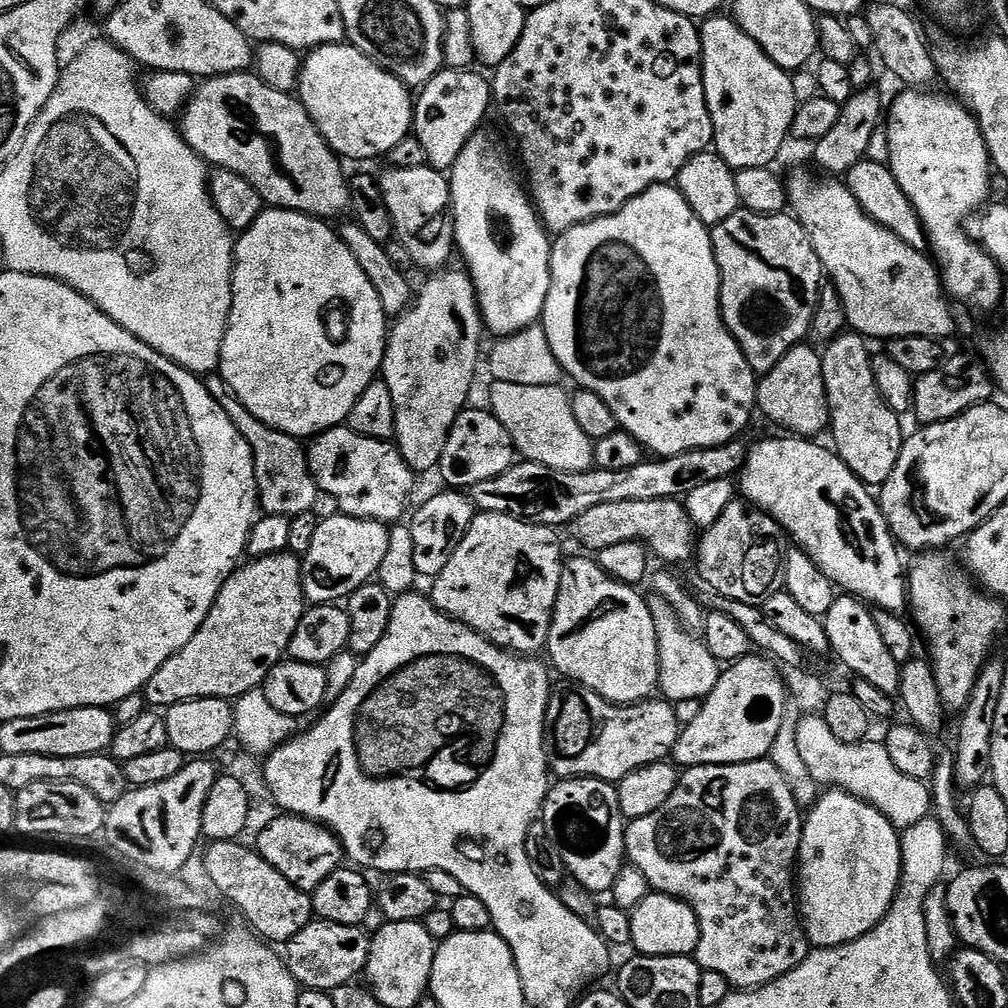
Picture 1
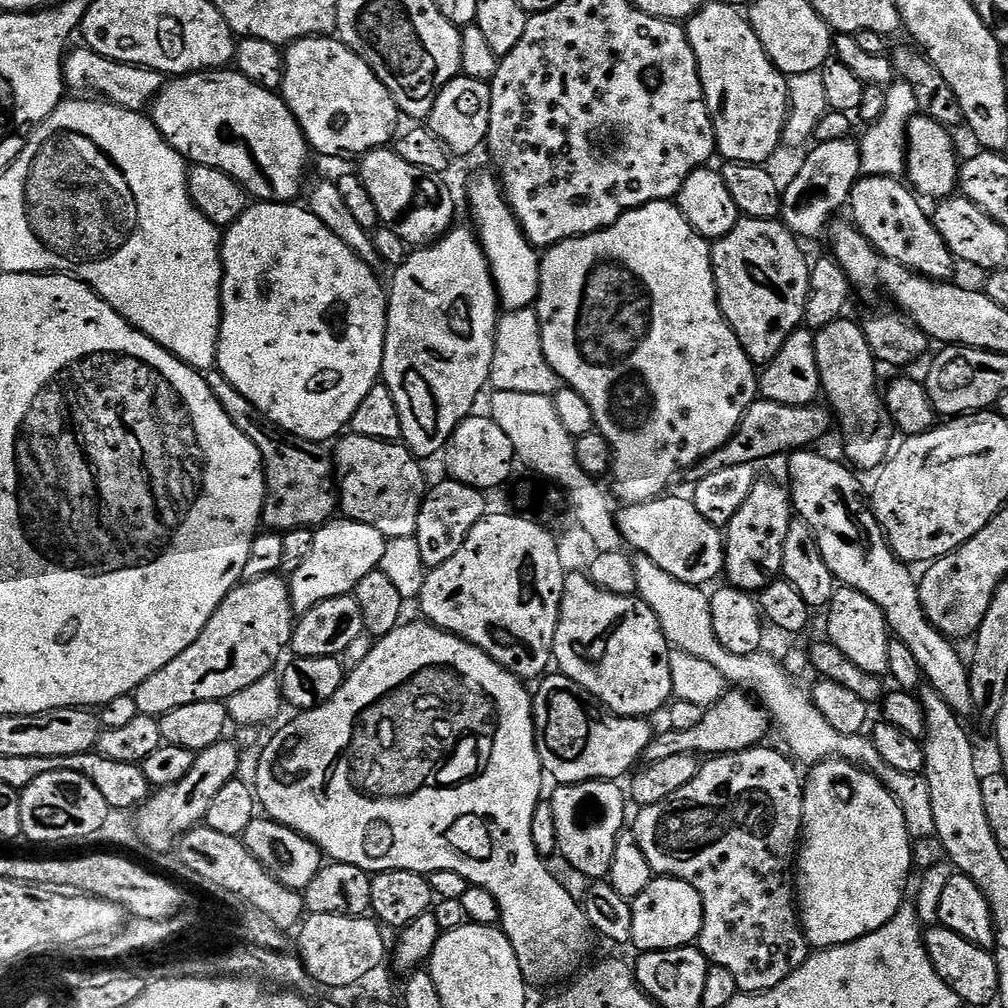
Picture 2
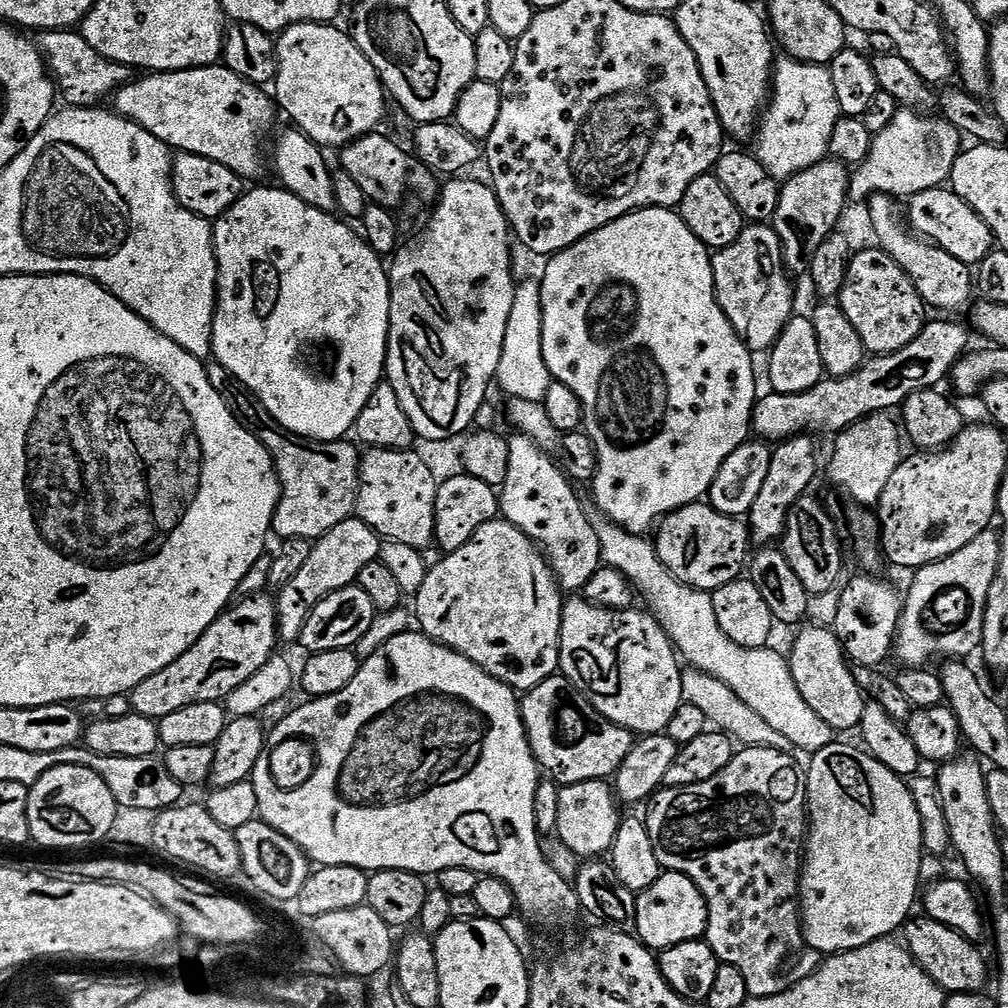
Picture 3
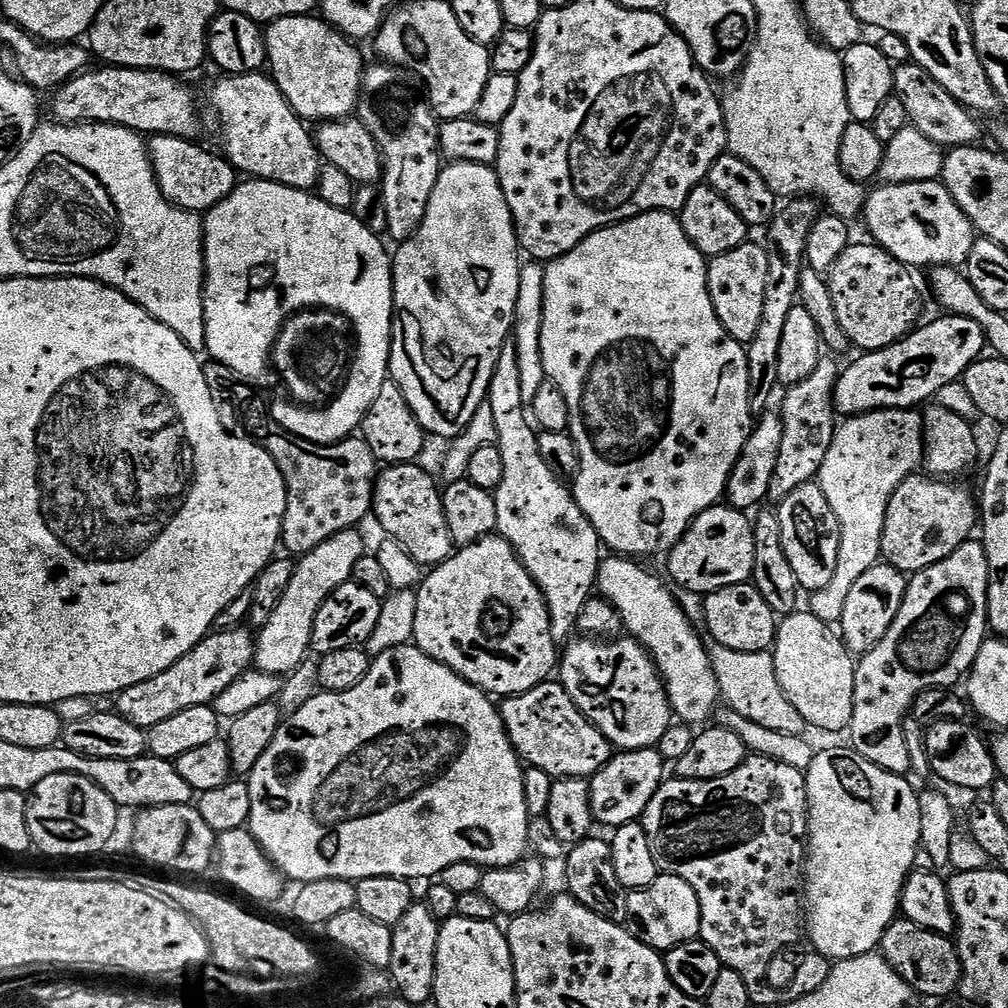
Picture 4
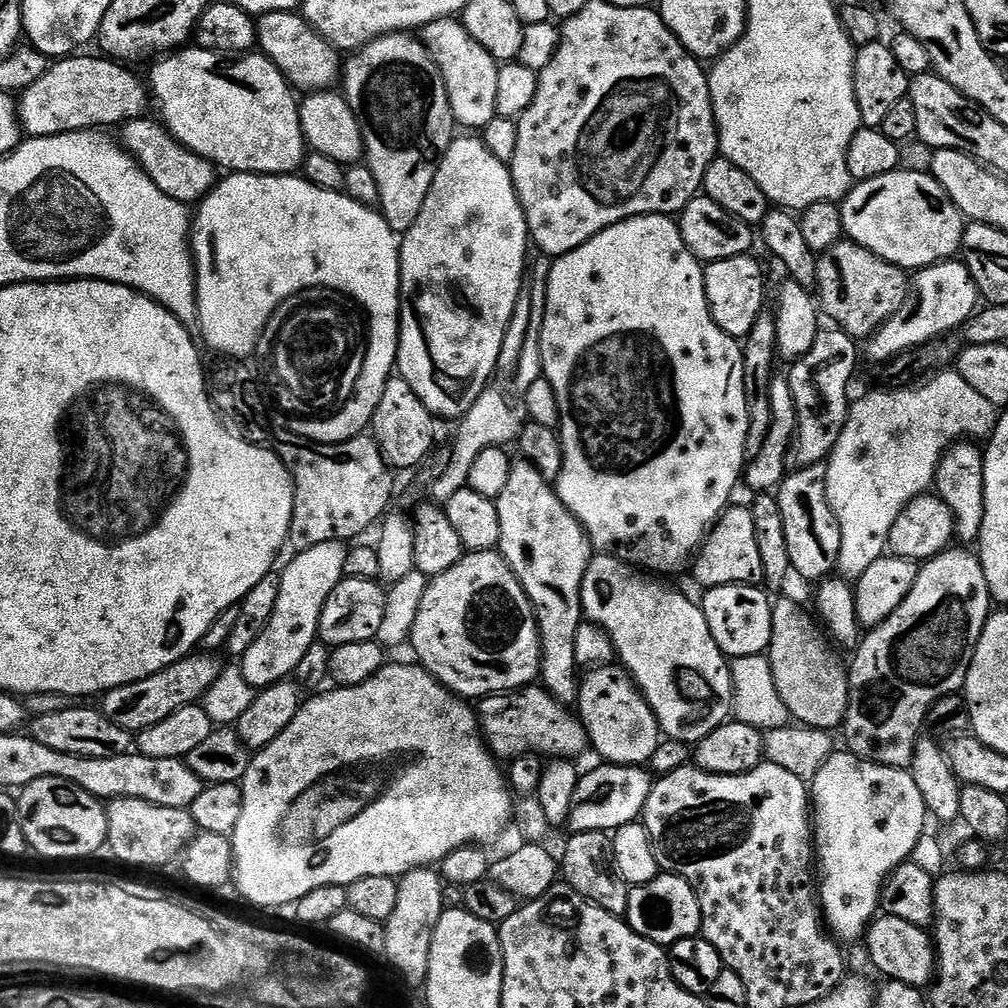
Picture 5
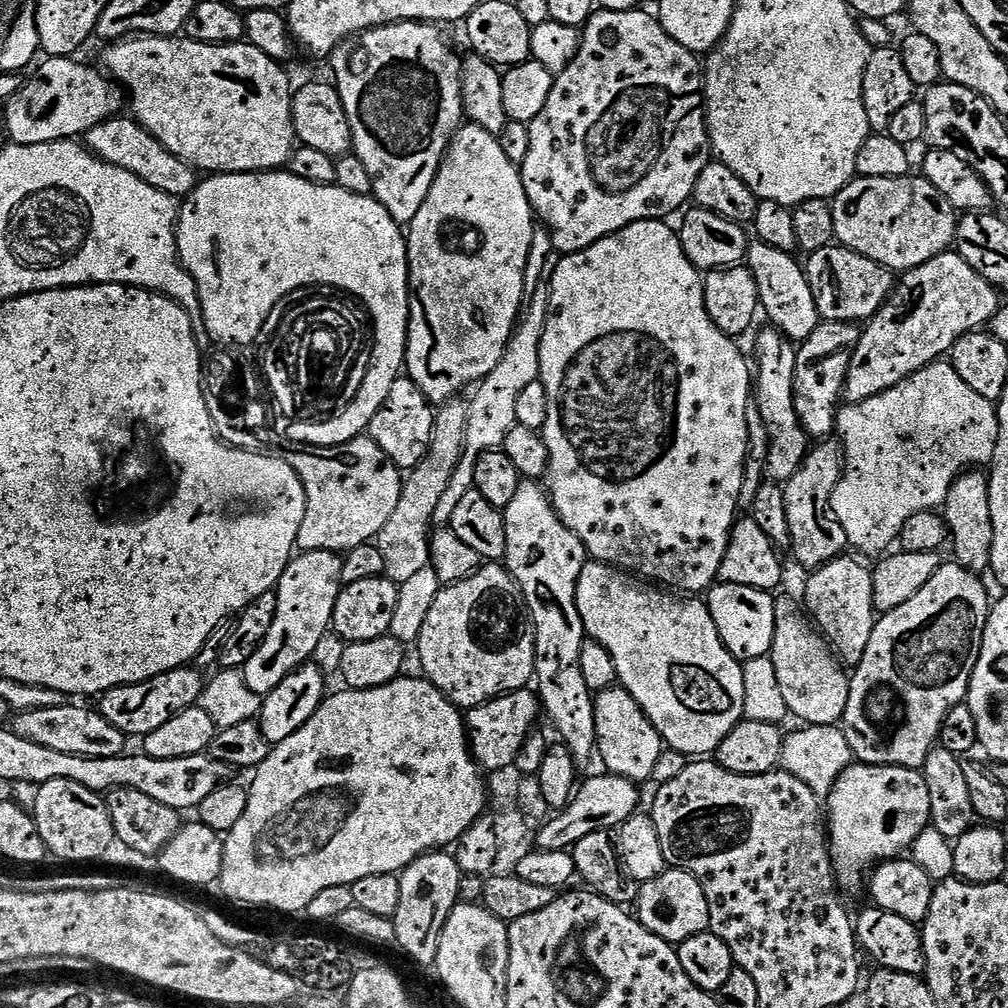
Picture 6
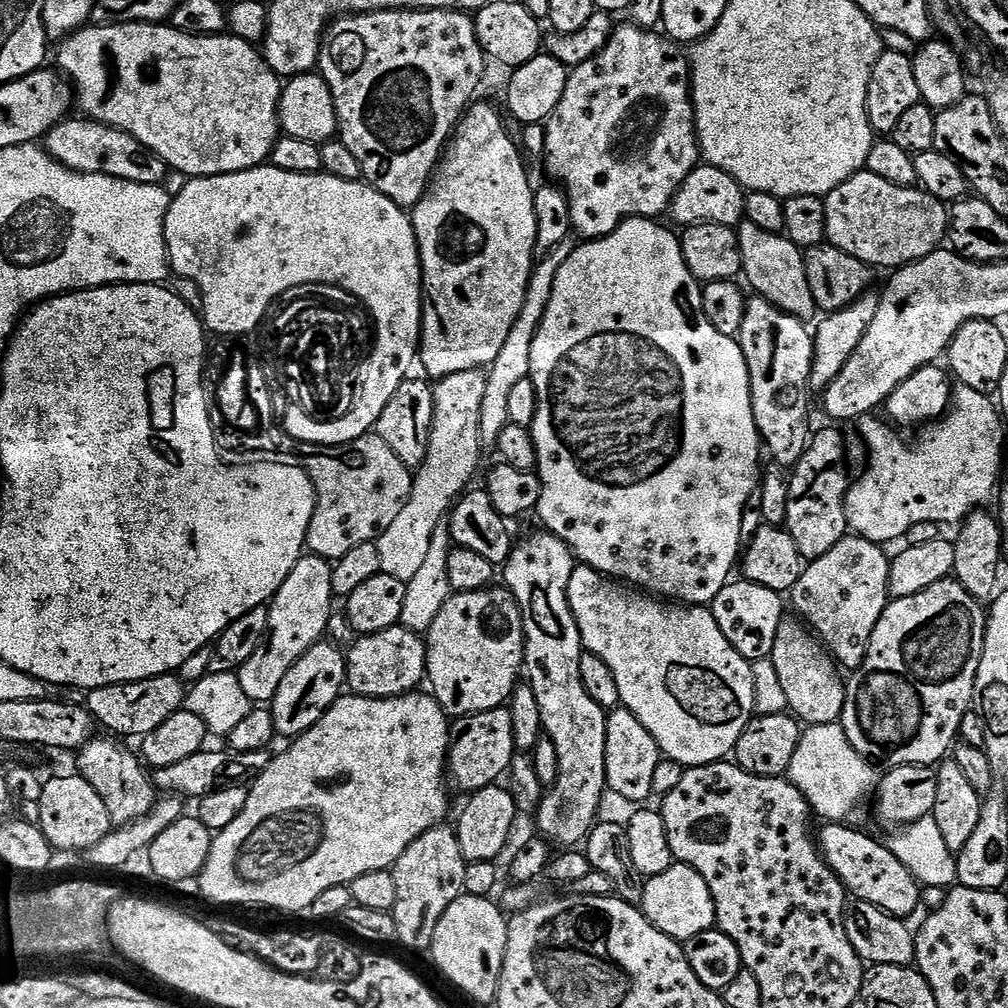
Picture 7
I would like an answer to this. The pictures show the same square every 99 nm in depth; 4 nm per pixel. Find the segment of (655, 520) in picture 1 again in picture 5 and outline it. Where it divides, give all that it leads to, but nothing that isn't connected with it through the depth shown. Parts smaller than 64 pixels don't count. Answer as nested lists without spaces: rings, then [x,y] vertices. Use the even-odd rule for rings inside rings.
[[[729,506],[720,513],[720,519],[712,525],[703,544],[694,556],[696,580],[705,589],[727,584],[747,584],[763,581],[762,554],[758,554],[758,538],[754,534],[754,518],[751,507]]]

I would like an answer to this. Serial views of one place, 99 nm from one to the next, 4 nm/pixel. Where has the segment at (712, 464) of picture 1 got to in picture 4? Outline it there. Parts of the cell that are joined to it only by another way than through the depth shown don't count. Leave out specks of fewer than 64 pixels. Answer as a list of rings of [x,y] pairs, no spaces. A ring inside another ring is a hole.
[[[940,314],[937,320],[921,323],[901,340],[882,350],[857,355],[857,360],[841,371],[832,391],[835,411],[847,418],[883,408],[919,409],[939,397],[942,386],[957,383],[964,371],[985,355],[987,348],[986,334],[974,318]]]

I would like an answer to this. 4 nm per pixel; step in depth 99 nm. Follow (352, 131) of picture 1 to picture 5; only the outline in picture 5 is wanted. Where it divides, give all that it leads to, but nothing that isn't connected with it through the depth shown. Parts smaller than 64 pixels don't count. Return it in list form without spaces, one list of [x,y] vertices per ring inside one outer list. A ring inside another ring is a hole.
[[[267,12],[258,20],[258,48],[263,55],[278,66],[293,89],[304,94],[319,94],[331,89],[341,79],[341,53],[332,43],[321,36],[303,15],[296,12]],[[301,88],[301,89],[300,89]]]

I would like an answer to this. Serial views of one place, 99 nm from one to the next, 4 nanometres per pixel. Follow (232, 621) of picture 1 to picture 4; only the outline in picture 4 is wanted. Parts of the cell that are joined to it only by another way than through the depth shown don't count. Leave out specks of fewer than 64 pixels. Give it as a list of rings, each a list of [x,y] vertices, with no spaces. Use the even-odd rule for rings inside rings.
[[[243,627],[213,631],[200,640],[192,652],[178,658],[170,670],[119,693],[116,696],[116,711],[134,722],[134,726],[147,730],[190,706],[212,704],[218,694],[222,694],[222,690],[234,682],[234,678],[253,667],[256,642],[251,631],[244,631]]]

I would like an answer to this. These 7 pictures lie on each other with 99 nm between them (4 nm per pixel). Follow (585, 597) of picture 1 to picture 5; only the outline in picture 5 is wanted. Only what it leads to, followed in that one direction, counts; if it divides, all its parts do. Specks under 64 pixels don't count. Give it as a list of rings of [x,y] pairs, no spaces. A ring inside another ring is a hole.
[[[623,666],[593,668],[588,676],[579,681],[578,705],[579,719],[588,731],[591,747],[607,763],[644,766],[649,763],[658,750],[662,733],[652,707],[644,698],[644,693],[636,686],[631,673]]]

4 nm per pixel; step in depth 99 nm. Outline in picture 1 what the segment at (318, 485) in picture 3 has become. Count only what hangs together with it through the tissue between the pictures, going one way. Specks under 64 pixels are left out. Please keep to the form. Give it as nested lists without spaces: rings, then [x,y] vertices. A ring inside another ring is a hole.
[[[208,374],[203,377],[203,382],[210,390],[210,398],[226,410],[230,422],[246,438],[250,450],[254,454],[254,474],[256,475],[256,495],[258,497],[258,508],[266,516],[287,516],[289,518],[313,511],[317,506],[316,496],[318,489],[316,480],[312,477],[312,471],[308,465],[308,454],[305,445],[297,437],[287,436],[277,428],[266,426],[230,390],[230,386],[218,374]]]

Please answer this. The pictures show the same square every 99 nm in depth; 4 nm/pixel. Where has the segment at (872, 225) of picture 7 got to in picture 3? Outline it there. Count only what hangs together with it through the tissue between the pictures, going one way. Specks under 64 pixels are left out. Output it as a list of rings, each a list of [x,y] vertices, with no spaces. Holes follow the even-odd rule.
[[[935,188],[911,197],[906,204],[906,219],[917,237],[937,244],[963,264],[978,266],[993,251],[994,237],[986,222],[982,222],[978,213],[957,192]]]

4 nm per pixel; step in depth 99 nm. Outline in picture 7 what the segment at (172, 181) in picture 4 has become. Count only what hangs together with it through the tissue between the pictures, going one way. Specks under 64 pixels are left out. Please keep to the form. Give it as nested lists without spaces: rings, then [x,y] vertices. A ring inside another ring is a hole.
[[[72,119],[61,120],[42,138],[44,151],[62,166],[82,174],[102,174],[139,184],[163,185],[164,179],[170,176],[167,162],[158,158],[158,154],[154,154],[154,150],[142,146],[142,142],[138,142],[138,138],[97,120]]]

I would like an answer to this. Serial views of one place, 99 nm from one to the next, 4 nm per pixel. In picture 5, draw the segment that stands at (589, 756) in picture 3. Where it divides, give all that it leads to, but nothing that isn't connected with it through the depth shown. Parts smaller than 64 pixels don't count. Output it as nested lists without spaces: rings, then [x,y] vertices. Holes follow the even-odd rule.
[[[529,686],[483,697],[478,704],[478,719],[486,743],[497,757],[535,754],[541,758],[577,758],[589,751],[588,731],[573,713],[572,717],[564,708],[567,707],[551,692],[540,686]]]

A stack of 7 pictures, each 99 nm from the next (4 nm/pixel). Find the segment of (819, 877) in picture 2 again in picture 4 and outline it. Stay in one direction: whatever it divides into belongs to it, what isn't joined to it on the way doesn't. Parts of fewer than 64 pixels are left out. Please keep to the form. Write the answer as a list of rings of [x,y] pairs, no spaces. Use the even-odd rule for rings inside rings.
[[[828,748],[825,752],[817,751],[806,773],[808,782],[808,834],[806,837],[806,936],[811,947],[830,962],[858,958],[867,952],[877,951],[880,939],[897,919],[900,912],[900,896],[904,893],[904,884],[916,868],[916,854],[921,851],[922,814],[920,813],[920,796],[912,789],[912,784],[903,775],[884,772],[874,762],[862,758],[855,748]]]

